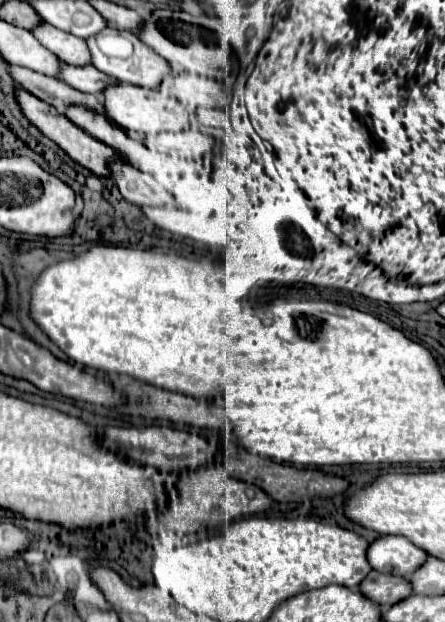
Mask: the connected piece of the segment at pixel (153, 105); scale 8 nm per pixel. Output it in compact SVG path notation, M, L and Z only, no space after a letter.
M114 83L114 85L104 87L104 91L100 93L100 99L106 109L106 115L126 131L140 131L140 133L176 131L176 129L180 129L180 119L188 119L188 113L182 105L178 105L174 99L164 97L158 91L146 89L146 87Z

